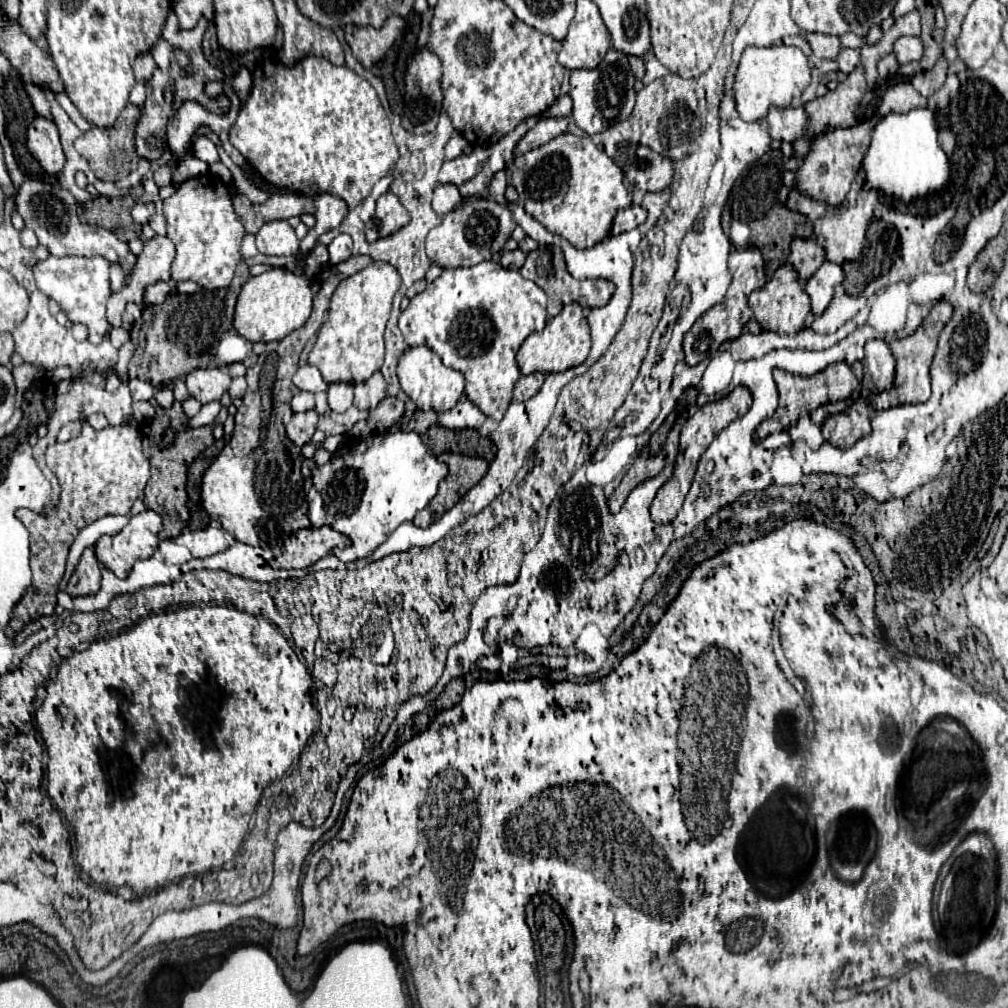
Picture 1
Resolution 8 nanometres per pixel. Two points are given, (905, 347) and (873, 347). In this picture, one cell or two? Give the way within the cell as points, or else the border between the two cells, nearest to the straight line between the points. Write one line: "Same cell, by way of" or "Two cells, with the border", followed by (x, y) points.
Two cells, with the border (870, 397), (875, 395), (875, 393), (891, 390), (891, 387), (894, 385), (895, 358), (890, 350), (888, 340)

